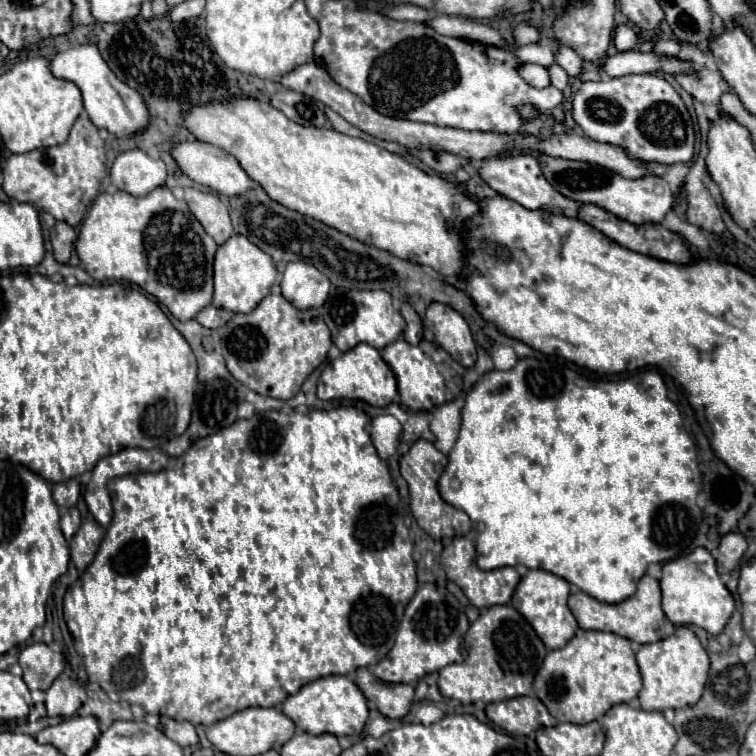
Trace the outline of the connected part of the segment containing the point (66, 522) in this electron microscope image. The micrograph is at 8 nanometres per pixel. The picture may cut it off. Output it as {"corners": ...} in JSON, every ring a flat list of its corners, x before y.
{"corners":[[72,507,61,515,60,528,66,540,72,538,81,524,80,512,77,510,77,507]]}

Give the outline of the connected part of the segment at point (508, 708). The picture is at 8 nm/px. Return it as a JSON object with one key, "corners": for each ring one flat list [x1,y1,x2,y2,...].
{"corners":[[529,696,489,703,485,713,495,727,501,727,511,735,529,735,537,729,555,725,555,719,545,705]]}

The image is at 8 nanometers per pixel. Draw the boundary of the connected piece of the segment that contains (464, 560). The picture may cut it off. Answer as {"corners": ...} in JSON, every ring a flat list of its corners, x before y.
{"corners":[[453,537,451,545,447,545,441,553,441,565,447,573,447,577,461,587,461,591,467,595,467,599,475,607,491,607,491,605,503,605,511,601,511,595,519,583,519,573,513,567,501,567,493,571,483,571,476,564,476,549,471,539,467,537]]}

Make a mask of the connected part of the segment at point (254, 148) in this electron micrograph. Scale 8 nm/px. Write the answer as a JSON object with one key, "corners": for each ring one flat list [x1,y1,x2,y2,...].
{"corners":[[243,95,241,99,233,99,233,103,205,103,205,107,185,111,185,129,195,139,229,151,229,155,241,163,245,173,259,183,275,203,323,221,325,225,367,245,385,249,395,257,429,265,447,277,461,273,463,241,459,237,459,225,479,211,475,199,465,195,457,185,437,175,427,175,401,155,389,153,363,139,343,135,335,129,301,127,269,103]]}

